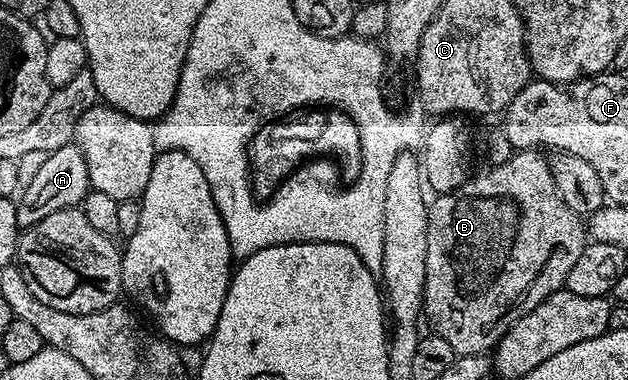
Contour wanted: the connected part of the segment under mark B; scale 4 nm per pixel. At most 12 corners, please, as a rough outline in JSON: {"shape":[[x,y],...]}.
{"shape":[[536,149],[428,206],[423,316],[456,356],[585,244]]}

